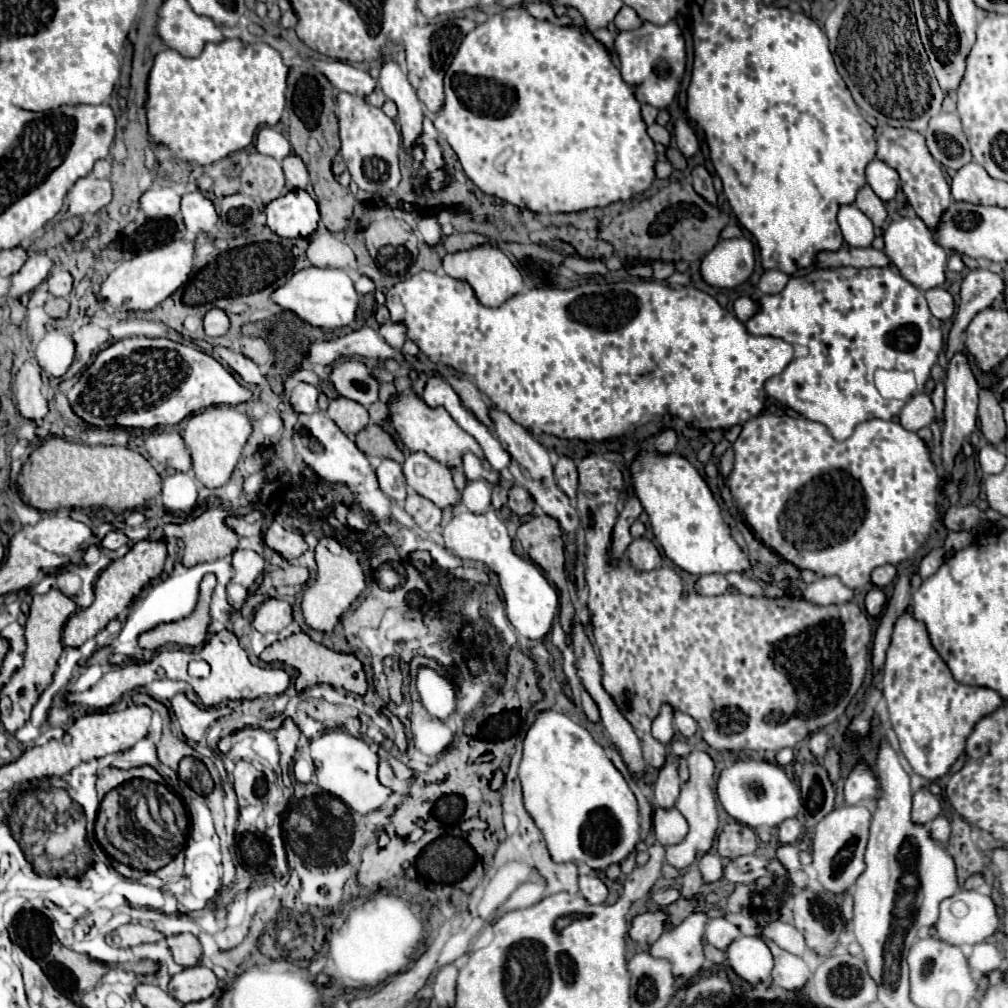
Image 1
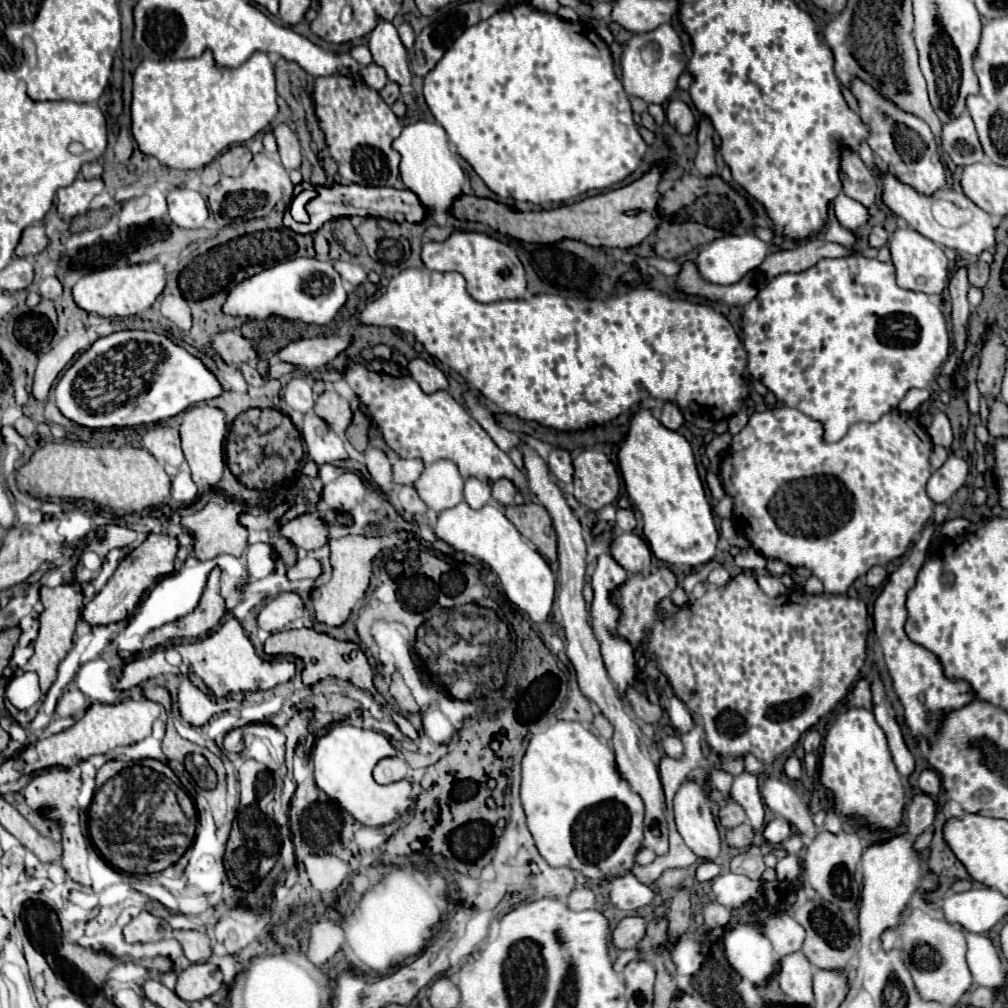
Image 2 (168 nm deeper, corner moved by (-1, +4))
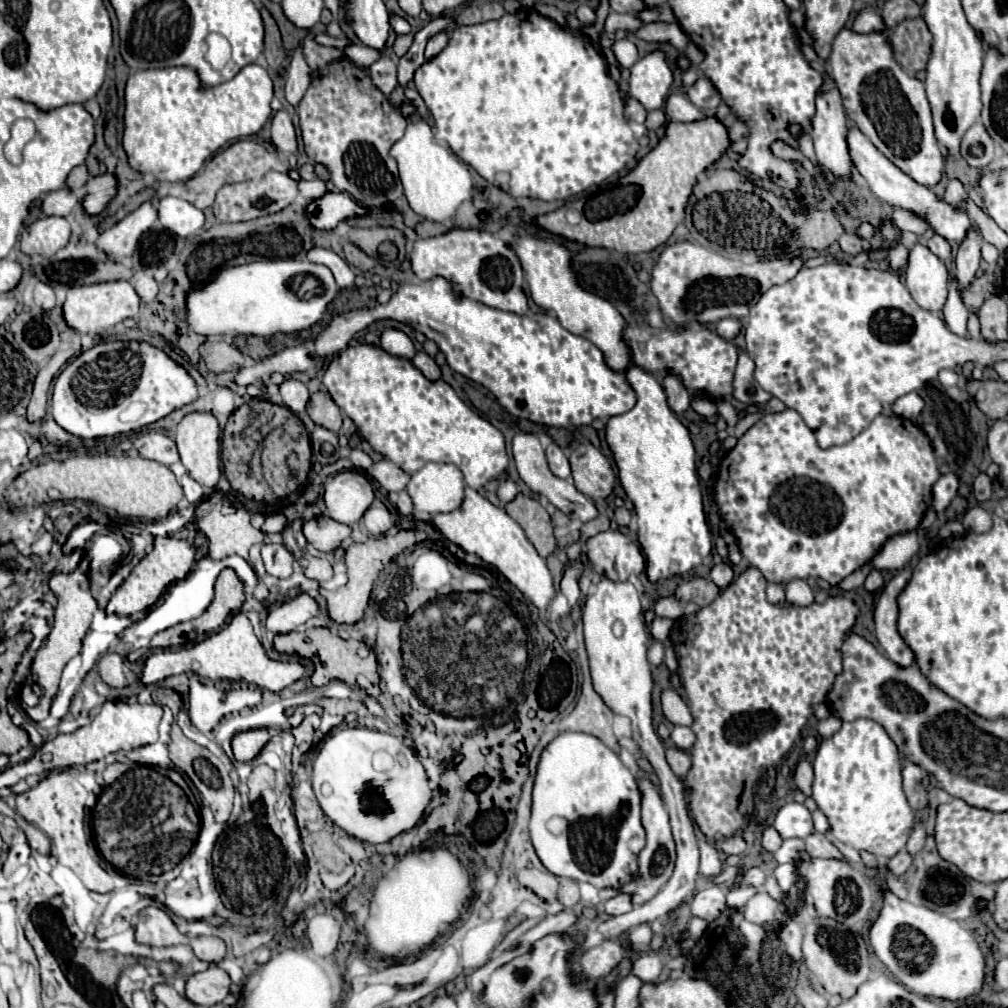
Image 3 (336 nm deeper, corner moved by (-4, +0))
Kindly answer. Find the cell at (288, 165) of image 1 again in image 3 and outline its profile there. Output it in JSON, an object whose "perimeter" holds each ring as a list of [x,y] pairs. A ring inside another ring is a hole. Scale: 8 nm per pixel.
{"perimeter":[[[278,111],[272,119],[272,143],[278,151],[296,155],[298,153],[298,139],[292,125],[292,119],[286,111]]]}

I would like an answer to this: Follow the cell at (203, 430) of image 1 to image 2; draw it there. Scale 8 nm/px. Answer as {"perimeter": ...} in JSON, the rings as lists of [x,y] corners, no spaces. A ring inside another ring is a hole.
{"perimeter":[[[189,407],[183,413],[183,421],[181,421],[181,447],[183,447],[183,455],[189,463],[193,481],[197,485],[217,485],[223,477],[225,471],[225,437],[229,433],[227,425],[225,425],[225,415],[221,409],[215,407]]]}

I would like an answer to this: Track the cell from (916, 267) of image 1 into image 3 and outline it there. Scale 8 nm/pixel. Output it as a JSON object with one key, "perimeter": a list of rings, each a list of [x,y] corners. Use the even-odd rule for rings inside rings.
{"perimeter":[[[924,243],[910,247],[902,275],[910,295],[922,309],[940,311],[944,307],[948,295],[948,269]]]}

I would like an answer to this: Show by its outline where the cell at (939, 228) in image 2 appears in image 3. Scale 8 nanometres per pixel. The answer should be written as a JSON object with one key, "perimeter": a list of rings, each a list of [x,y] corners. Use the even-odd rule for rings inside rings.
{"perimeter":[[[850,127],[848,141],[850,141],[850,157],[854,157],[854,167],[868,181],[868,185],[876,197],[880,197],[882,201],[886,201],[892,207],[900,207],[900,209],[914,213],[936,235],[944,237],[946,241],[962,243],[962,239],[974,227],[974,221],[964,211],[960,211],[956,205],[950,205],[944,199],[940,199],[938,195],[934,195],[932,189],[918,185],[916,181],[910,181],[910,177],[906,177],[906,173],[902,173],[900,169],[894,169],[894,163],[886,161],[886,157],[882,157],[882,153],[878,153],[878,149],[874,149],[870,139],[866,135],[862,135],[856,127]]]}

